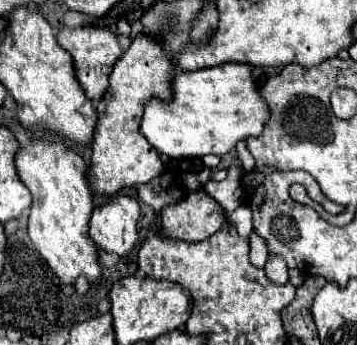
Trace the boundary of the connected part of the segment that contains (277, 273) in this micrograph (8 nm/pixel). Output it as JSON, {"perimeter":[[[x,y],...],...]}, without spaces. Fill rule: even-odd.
{"perimeter":[[[275,257],[275,259],[269,259],[269,263],[265,265],[265,275],[271,283],[275,285],[283,285],[287,283],[287,263],[281,259],[281,257]]]}

